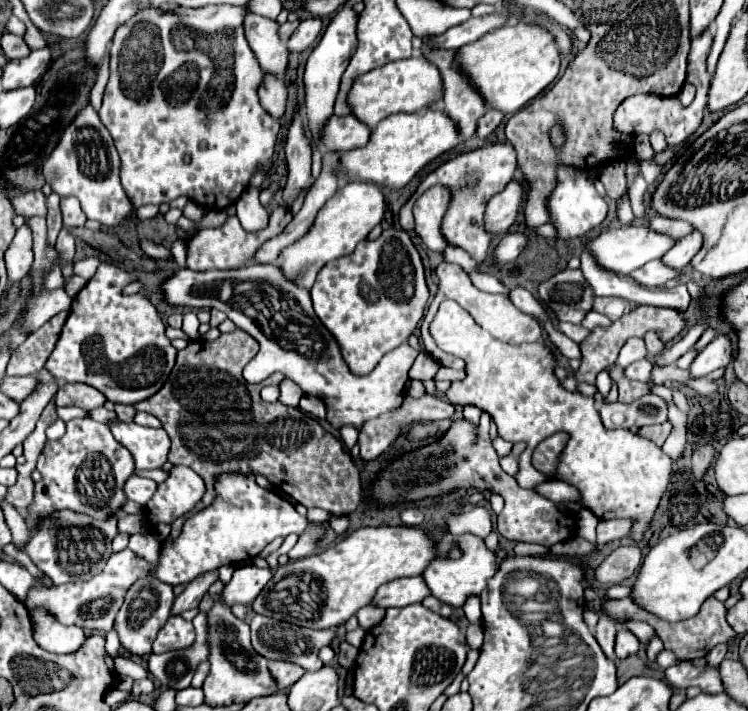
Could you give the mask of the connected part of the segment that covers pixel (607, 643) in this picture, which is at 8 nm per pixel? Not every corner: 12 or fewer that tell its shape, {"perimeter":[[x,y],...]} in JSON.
{"perimeter":[[602,614],[596,626],[596,640],[614,660],[614,618]]}

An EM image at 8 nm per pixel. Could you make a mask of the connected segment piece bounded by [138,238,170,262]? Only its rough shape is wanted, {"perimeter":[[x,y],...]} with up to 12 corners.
{"perimeter":[[140,238],[138,244],[148,256],[156,260],[170,260],[164,246]]}

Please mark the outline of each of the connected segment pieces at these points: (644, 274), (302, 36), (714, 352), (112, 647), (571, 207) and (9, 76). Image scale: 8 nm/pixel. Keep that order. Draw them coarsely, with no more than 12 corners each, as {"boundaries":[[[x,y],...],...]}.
{"boundaries":[[[660,260],[634,270],[632,276],[644,286],[662,286],[684,272]],[[308,16],[288,40],[290,52],[304,52],[322,30],[322,20]],[[718,334],[692,362],[706,376],[732,360],[732,342]],[[115,630],[106,634],[105,648],[112,658],[119,656],[120,642]],[[558,170],[548,200],[559,238],[604,222],[608,204],[586,172]],[[50,48],[32,50],[4,66],[2,88],[32,86],[42,78]]]}

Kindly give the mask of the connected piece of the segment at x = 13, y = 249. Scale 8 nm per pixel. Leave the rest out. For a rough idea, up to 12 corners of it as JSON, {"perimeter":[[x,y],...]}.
{"perimeter":[[18,228],[6,250],[10,282],[22,280],[32,264],[32,232]]}

